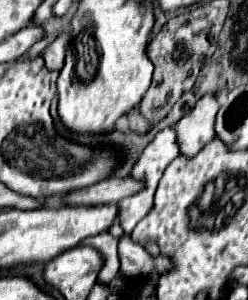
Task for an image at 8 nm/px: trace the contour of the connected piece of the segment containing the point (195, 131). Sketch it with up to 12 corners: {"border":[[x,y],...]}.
{"border":[[204,94],[176,124],[180,152],[198,154],[216,136],[220,104]]}

